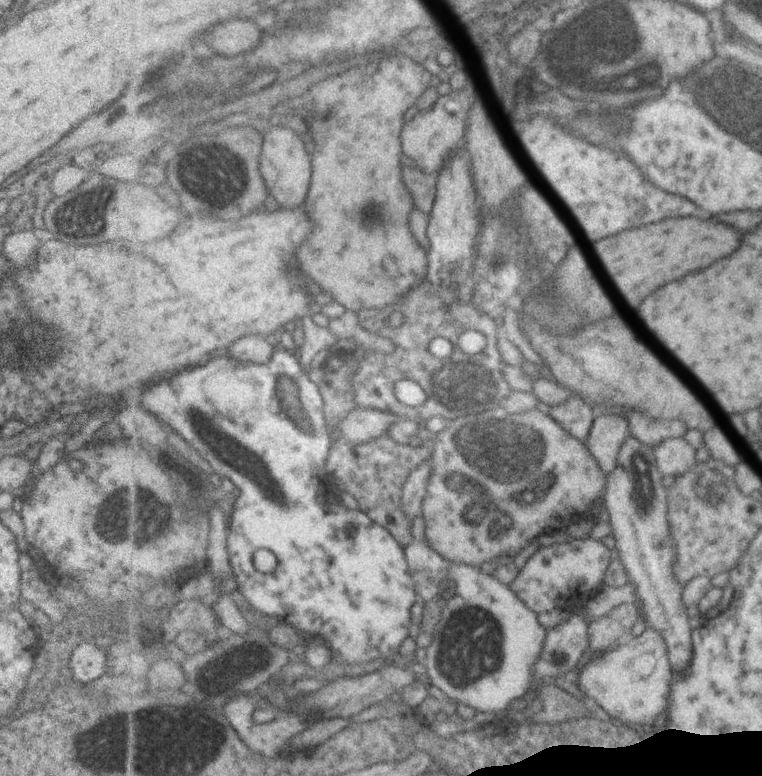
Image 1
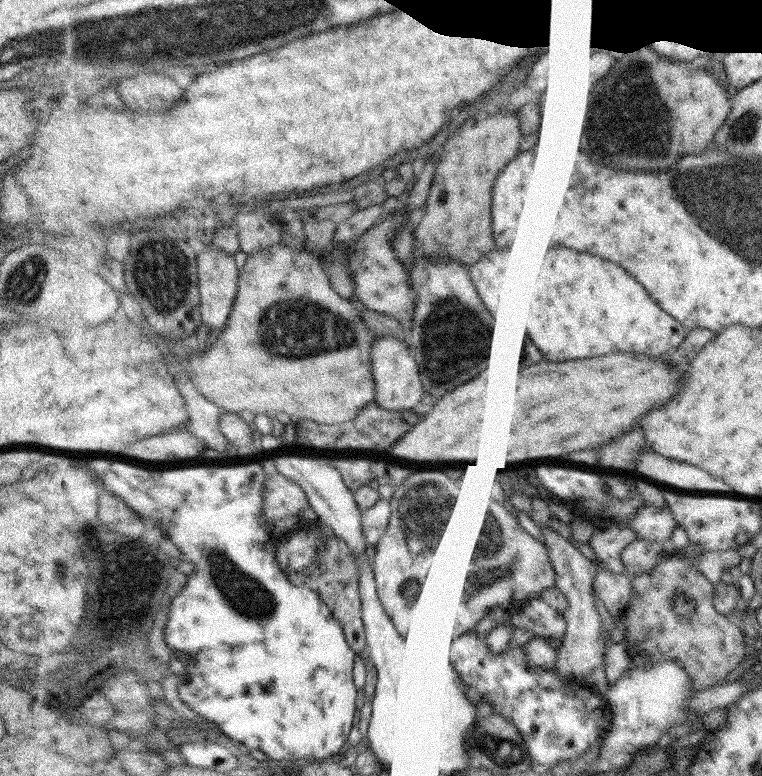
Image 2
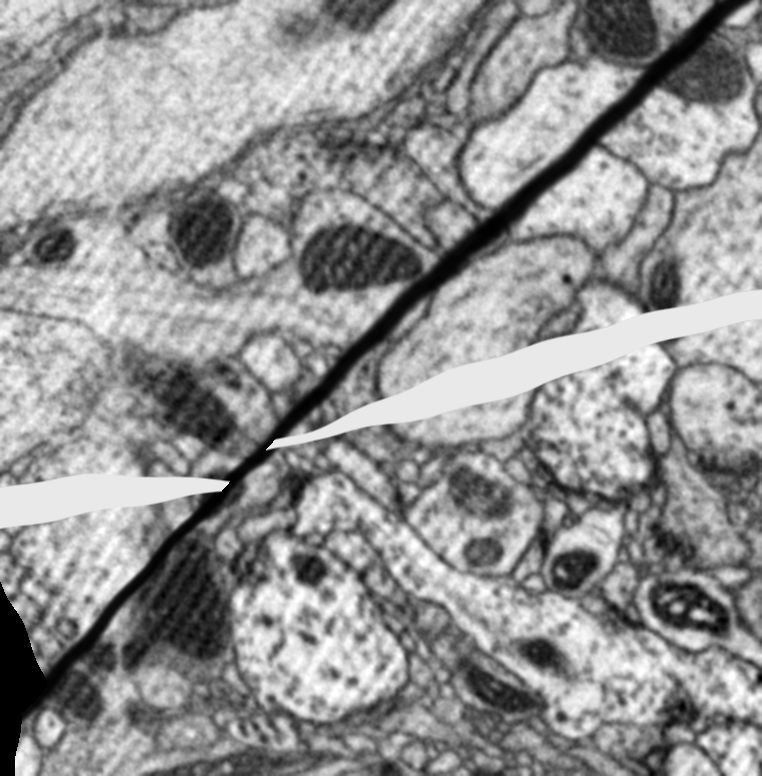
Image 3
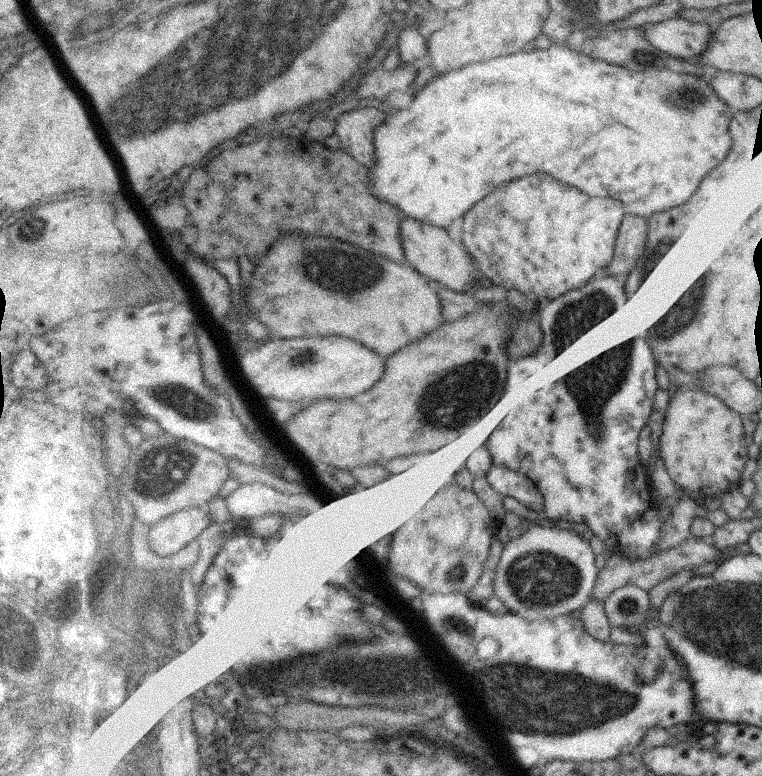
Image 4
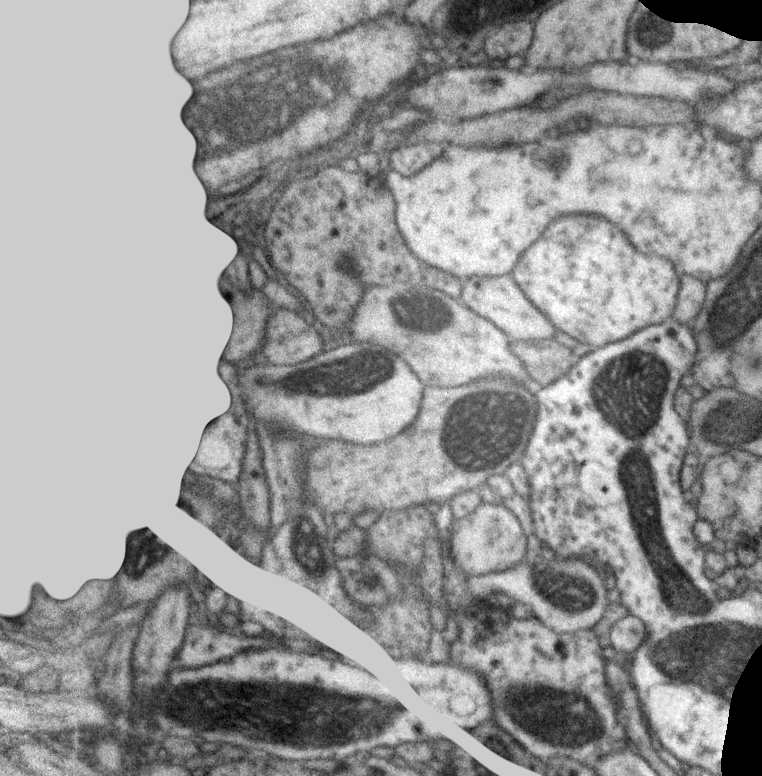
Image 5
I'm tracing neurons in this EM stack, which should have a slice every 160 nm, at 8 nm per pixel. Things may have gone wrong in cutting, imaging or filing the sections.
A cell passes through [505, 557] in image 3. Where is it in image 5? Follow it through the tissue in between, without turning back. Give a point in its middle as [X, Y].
[492, 540]

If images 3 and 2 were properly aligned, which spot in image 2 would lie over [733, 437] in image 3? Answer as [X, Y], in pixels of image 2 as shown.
[730, 519]

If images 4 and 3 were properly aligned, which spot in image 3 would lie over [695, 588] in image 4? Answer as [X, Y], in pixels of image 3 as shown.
[728, 575]

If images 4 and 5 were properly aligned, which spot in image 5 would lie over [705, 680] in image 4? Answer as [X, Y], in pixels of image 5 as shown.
[704, 713]

